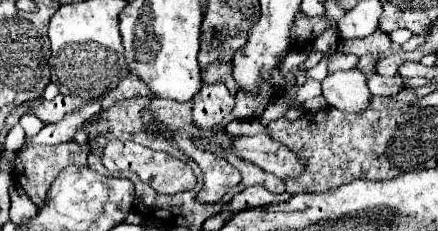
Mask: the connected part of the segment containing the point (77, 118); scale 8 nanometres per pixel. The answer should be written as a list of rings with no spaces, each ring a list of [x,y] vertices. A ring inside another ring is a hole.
[[[95,102],[95,104],[89,104],[89,106],[83,106],[81,110],[73,112],[73,114],[67,114],[59,124],[49,124],[45,126],[43,130],[37,134],[37,136],[26,139],[25,144],[21,147],[27,146],[29,143],[35,144],[61,144],[61,142],[69,142],[73,140],[75,132],[79,130],[79,126],[89,120],[95,112],[99,112],[101,106]]]

